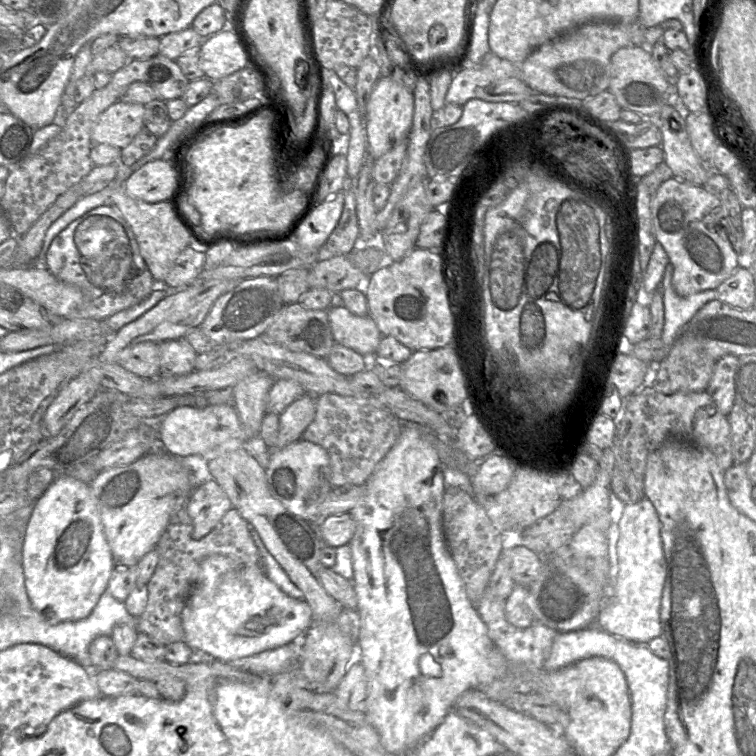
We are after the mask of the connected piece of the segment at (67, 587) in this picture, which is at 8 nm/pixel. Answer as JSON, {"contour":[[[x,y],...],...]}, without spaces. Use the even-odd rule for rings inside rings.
{"contour":[[[61,474],[48,486],[33,505],[24,531],[21,563],[28,598],[48,624],[90,615],[107,589],[114,559],[88,483]]]}

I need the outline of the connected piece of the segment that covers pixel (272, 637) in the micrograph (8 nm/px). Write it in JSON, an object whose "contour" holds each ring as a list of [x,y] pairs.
{"contour":[[[212,555],[200,564],[199,576],[182,612],[184,641],[198,653],[229,662],[287,645],[312,624],[312,609],[306,600],[292,598],[280,590],[258,566],[245,566],[223,555]]]}

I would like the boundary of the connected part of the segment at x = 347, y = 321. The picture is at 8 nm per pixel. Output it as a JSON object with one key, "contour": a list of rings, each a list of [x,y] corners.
{"contour":[[[345,306],[329,307],[327,312],[335,343],[351,348],[364,358],[376,353],[382,334],[369,314],[358,316]]]}

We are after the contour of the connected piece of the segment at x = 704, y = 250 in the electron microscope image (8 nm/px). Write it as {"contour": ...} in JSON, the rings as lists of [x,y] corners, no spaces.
{"contour":[[[671,177],[652,195],[650,210],[656,242],[662,245],[673,266],[672,286],[679,296],[716,289],[738,268],[738,254],[720,225],[726,210],[702,185]]]}

